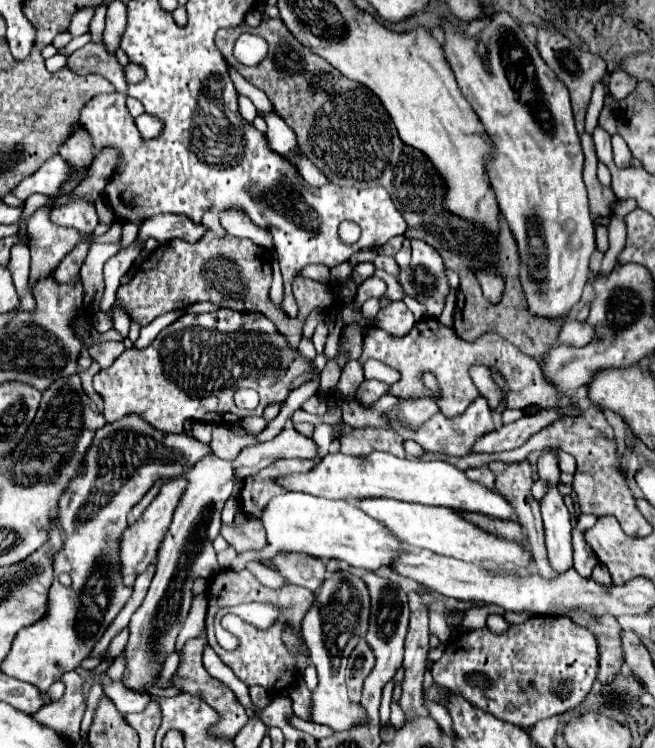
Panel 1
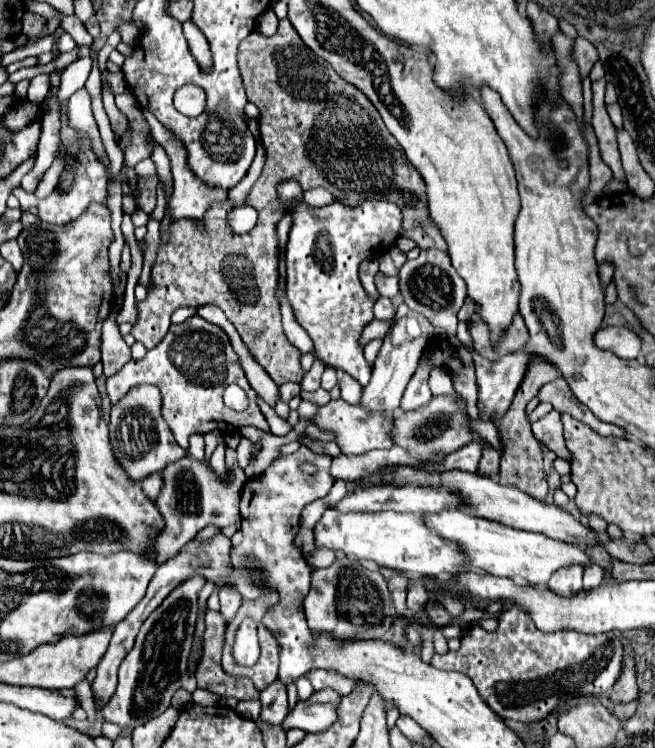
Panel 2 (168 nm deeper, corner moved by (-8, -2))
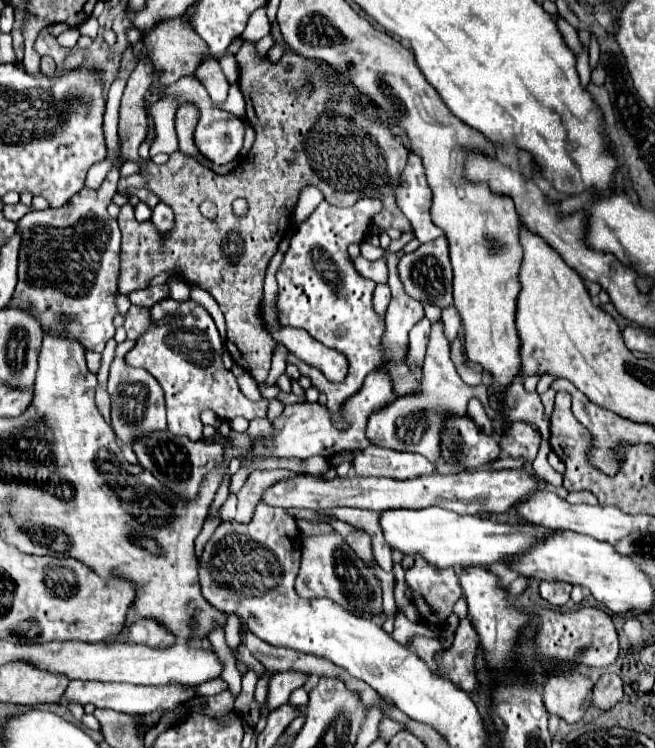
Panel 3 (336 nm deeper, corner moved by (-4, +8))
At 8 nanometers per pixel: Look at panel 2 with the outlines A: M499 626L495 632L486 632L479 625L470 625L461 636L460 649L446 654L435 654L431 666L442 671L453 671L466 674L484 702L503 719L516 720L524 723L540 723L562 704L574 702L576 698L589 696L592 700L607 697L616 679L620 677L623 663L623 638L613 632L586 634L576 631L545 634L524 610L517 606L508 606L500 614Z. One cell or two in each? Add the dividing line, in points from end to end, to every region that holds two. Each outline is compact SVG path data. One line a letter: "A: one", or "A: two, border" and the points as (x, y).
A: one

